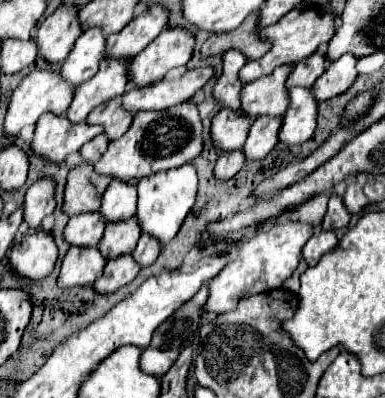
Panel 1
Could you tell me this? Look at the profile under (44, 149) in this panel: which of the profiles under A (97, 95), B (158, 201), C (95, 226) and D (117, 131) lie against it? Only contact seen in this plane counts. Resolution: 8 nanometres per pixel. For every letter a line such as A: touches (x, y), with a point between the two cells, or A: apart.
A: touches (72, 122)
B: apart
C: apart
D: touches (96, 125)

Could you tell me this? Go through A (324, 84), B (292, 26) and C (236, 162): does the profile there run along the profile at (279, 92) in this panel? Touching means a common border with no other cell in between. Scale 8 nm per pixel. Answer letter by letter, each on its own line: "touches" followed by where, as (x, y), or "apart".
A: apart
B: touches (268, 74)
C: apart

